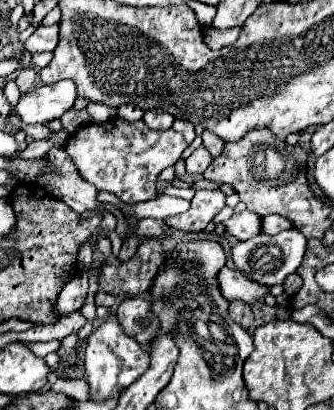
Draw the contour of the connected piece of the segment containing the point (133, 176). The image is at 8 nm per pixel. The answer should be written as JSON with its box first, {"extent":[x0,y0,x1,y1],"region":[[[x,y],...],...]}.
{"extent":[66,118,188,204],"region":[[[115,118],[110,130],[106,126],[108,124],[88,124],[72,134],[66,142],[66,152],[72,156],[82,178],[94,184],[98,190],[116,194],[128,204],[156,198],[158,174],[180,160],[188,146],[184,136],[172,128],[150,130],[143,120],[129,123]]]}

